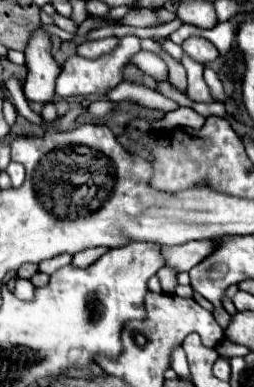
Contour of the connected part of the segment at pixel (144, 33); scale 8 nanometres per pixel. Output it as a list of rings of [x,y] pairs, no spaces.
[[[174,19],[172,23],[166,25],[154,25],[154,27],[144,27],[144,29],[136,29],[136,27],[126,27],[124,33],[134,33],[138,37],[148,37],[148,39],[166,39],[172,31],[176,31],[182,25],[180,19]]]

